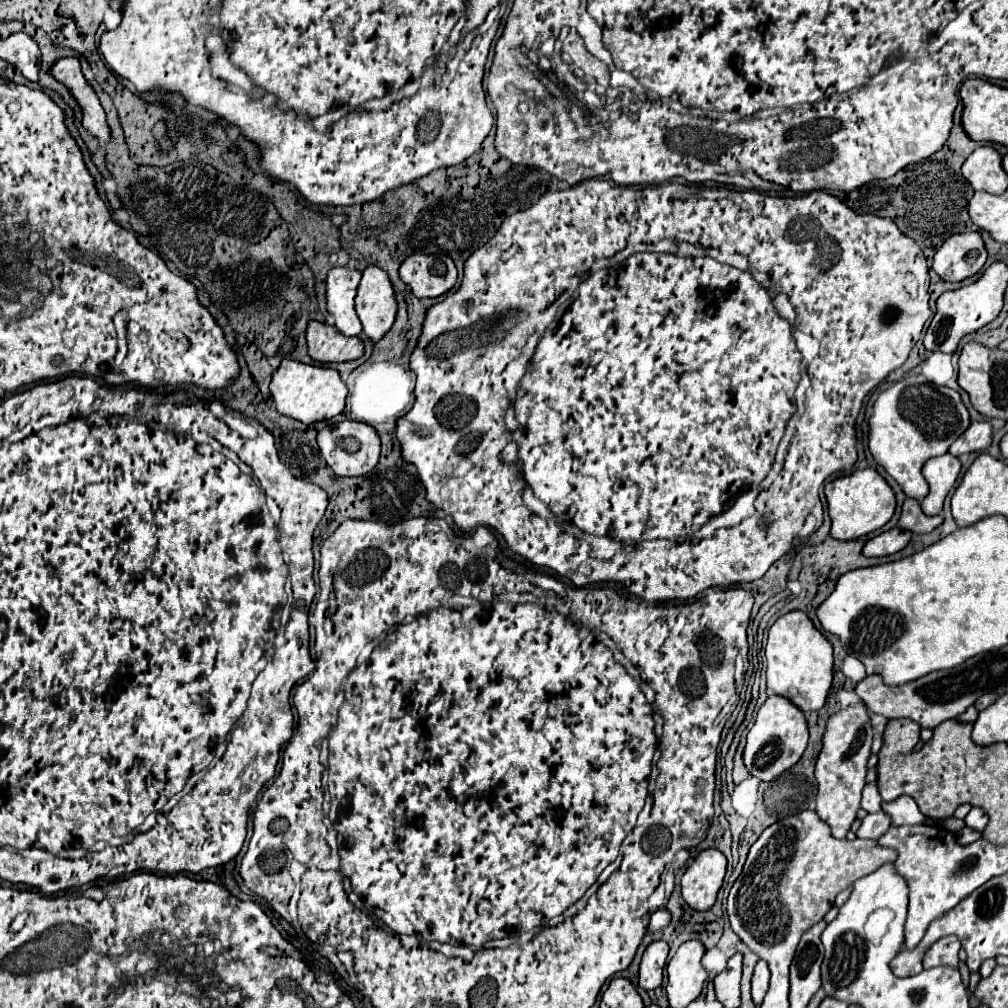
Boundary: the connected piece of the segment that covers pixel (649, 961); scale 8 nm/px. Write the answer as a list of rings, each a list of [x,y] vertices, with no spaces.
[[[663,940],[651,942],[645,948],[641,964],[639,964],[639,986],[643,990],[653,990],[661,986],[663,964],[667,962],[667,952],[669,952],[669,946]]]

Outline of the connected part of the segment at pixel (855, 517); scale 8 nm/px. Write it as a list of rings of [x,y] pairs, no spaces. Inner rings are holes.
[[[873,468],[855,470],[825,484],[825,498],[831,516],[831,536],[835,540],[853,540],[885,526],[895,512],[895,494],[881,474]]]

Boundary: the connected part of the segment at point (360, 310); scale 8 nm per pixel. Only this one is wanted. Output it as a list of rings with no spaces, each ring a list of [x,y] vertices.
[[[377,266],[363,270],[355,296],[355,312],[363,324],[363,332],[377,342],[391,328],[397,312],[393,286],[387,272]]]

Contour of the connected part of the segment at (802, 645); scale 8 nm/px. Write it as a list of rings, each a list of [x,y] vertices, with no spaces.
[[[791,610],[775,620],[767,634],[767,688],[771,694],[789,698],[795,706],[805,710],[819,710],[829,694],[833,682],[833,650],[829,640],[813,626],[803,610]]]

